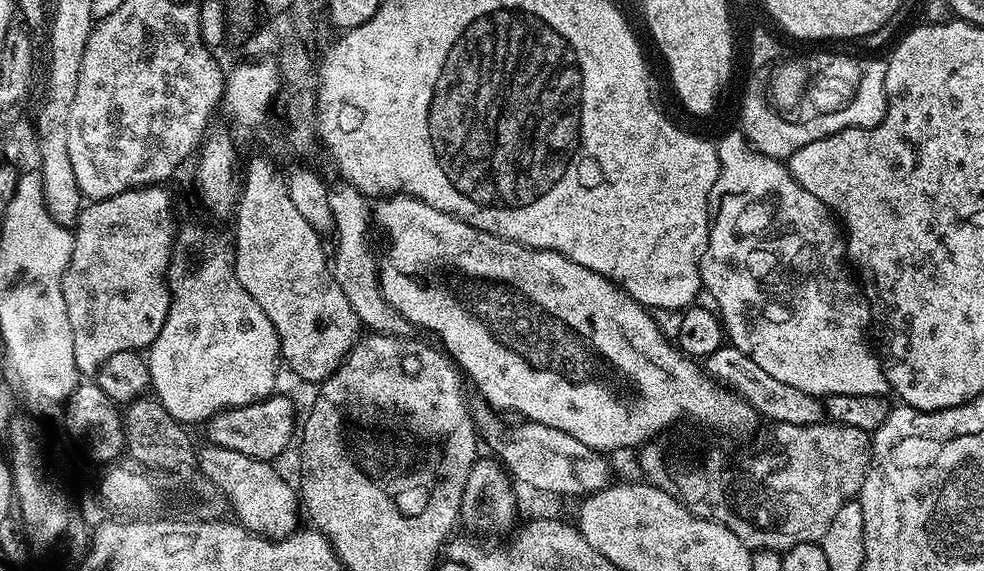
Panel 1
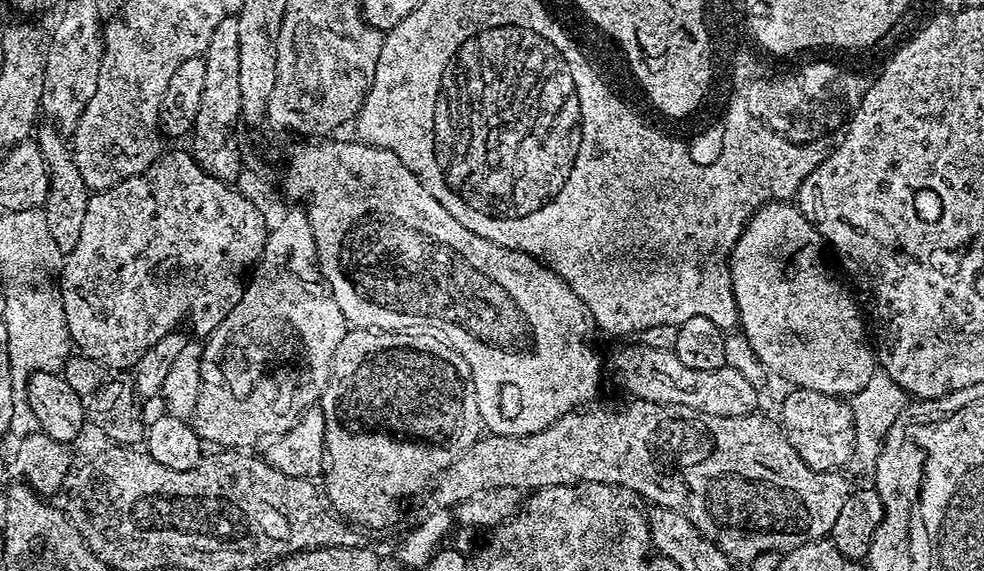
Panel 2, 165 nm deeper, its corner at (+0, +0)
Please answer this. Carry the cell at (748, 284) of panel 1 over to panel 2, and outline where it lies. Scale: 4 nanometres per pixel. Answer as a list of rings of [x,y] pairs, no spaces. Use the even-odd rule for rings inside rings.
[[[769,202],[763,204],[763,206],[753,214],[752,219],[748,221],[744,226],[744,233],[740,236],[738,242],[736,243],[735,250],[732,252],[732,259],[730,261],[730,267],[732,270],[732,289],[734,290],[734,296],[736,298],[736,306],[740,311],[739,325],[743,328],[744,326],[744,336],[748,339],[748,344],[752,347],[752,352],[757,356],[758,359],[761,360],[762,363],[765,364],[766,367],[769,368],[770,371],[773,372],[776,376],[781,376],[784,380],[789,380],[789,385],[795,386],[797,388],[805,388],[806,390],[818,390],[822,394],[830,394],[831,396],[839,396],[841,398],[851,398],[855,396],[858,390],[862,390],[868,382],[870,382],[872,376],[877,375],[878,372],[878,361],[876,359],[876,354],[873,348],[873,345],[870,343],[870,336],[868,340],[868,328],[864,325],[864,316],[860,313],[860,308],[856,305],[856,300],[851,296],[850,293],[847,292],[846,289],[843,288],[842,285],[839,284],[838,281],[832,280],[832,272],[828,269],[828,260],[824,257],[824,248],[826,252],[826,241],[817,225],[815,223],[812,224],[807,220],[806,217],[803,216],[805,213],[801,211],[799,207],[795,208],[795,203],[792,202]]]

